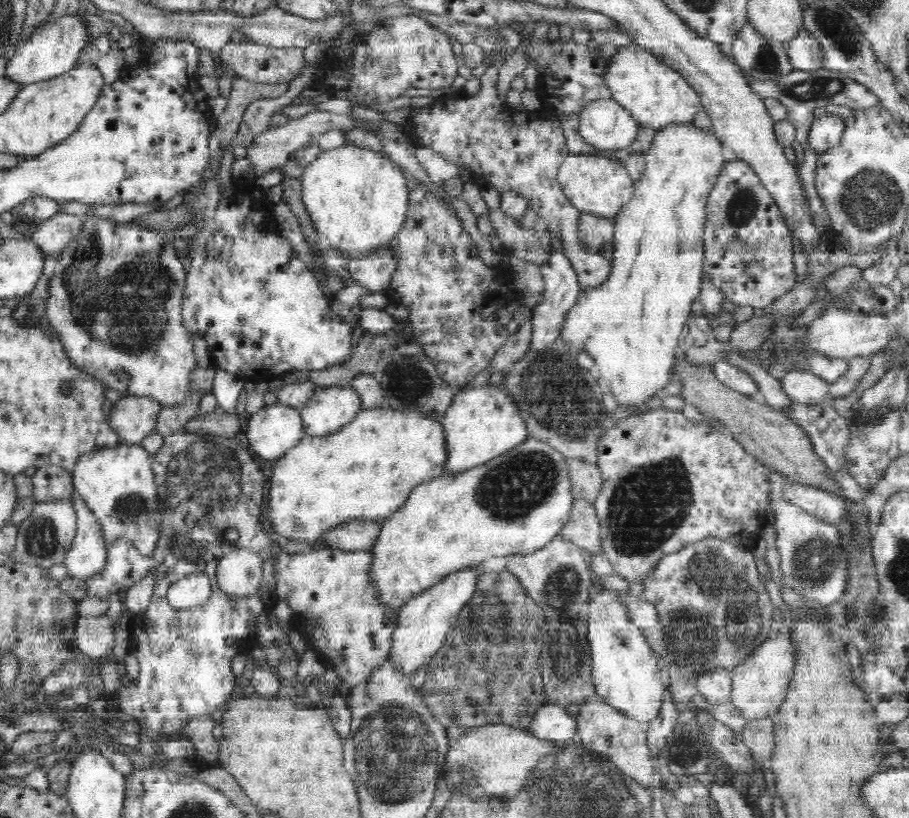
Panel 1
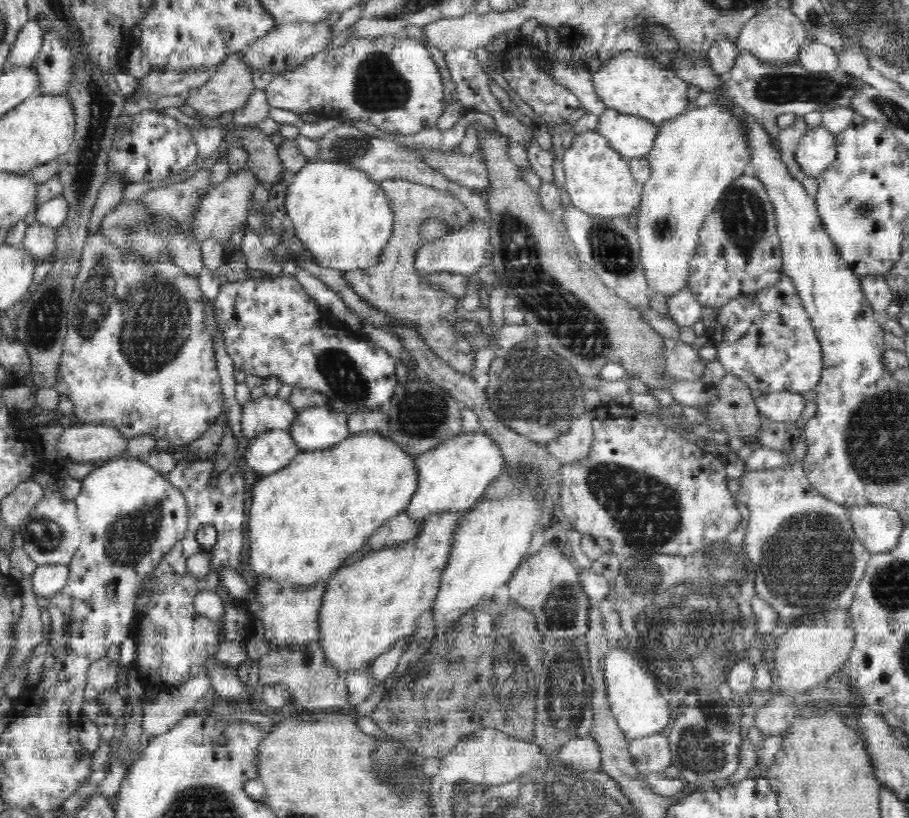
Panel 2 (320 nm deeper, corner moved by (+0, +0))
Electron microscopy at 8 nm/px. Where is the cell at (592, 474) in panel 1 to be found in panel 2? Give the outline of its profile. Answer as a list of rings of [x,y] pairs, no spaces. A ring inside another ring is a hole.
[[[593,414],[582,415],[569,428],[568,434],[563,434],[546,445],[563,466],[582,462],[589,454],[593,445],[592,422]]]

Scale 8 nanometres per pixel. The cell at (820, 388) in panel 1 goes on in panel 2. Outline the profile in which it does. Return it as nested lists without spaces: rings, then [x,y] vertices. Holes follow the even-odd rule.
[[[782,390],[774,393],[764,393],[755,398],[759,412],[778,422],[790,421],[794,423],[802,418],[806,398],[802,393]]]

